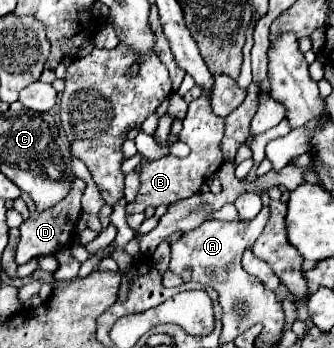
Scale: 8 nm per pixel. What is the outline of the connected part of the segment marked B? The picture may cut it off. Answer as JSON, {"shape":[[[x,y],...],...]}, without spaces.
{"shape":[[[202,94],[200,98],[190,102],[186,118],[182,120],[182,132],[178,136],[184,144],[190,146],[190,156],[186,156],[186,158],[162,156],[160,160],[154,160],[154,162],[142,160],[142,164],[136,166],[140,170],[140,192],[138,192],[136,200],[126,206],[126,212],[128,214],[144,212],[148,206],[160,206],[160,204],[168,206],[180,198],[188,198],[194,192],[198,192],[202,182],[206,182],[208,176],[214,170],[218,170],[224,162],[222,152],[218,148],[222,134],[224,134],[224,118],[220,118],[212,112],[208,96]]]}

